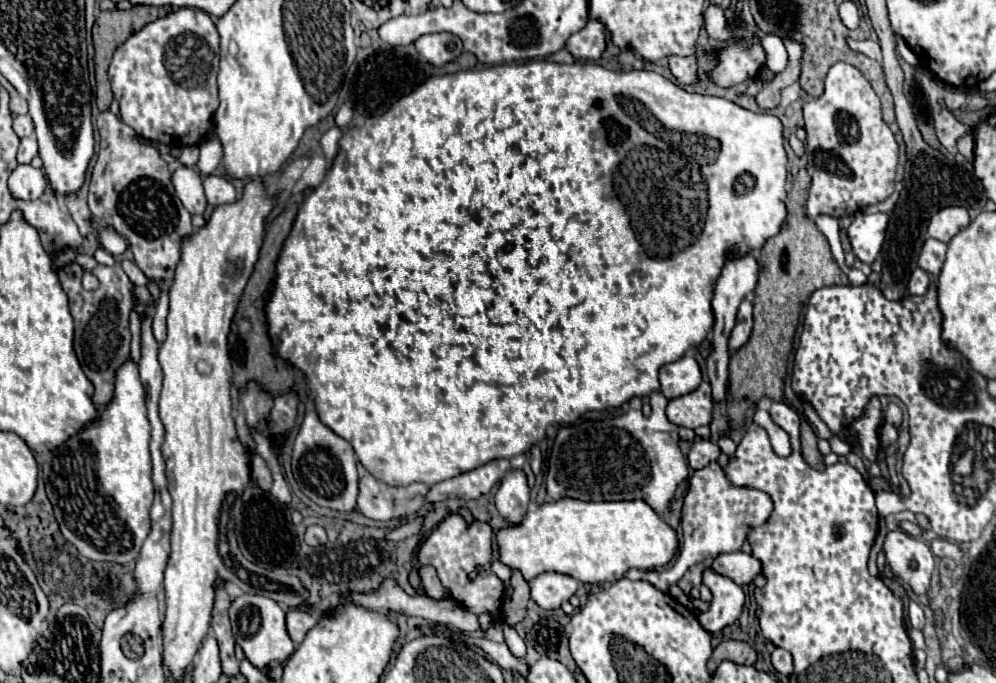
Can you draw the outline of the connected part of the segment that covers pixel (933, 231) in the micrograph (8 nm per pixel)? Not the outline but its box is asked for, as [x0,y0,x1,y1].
[928,207,970,243]

